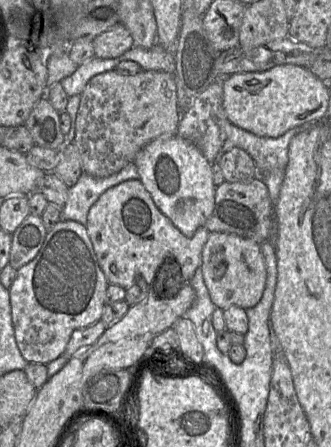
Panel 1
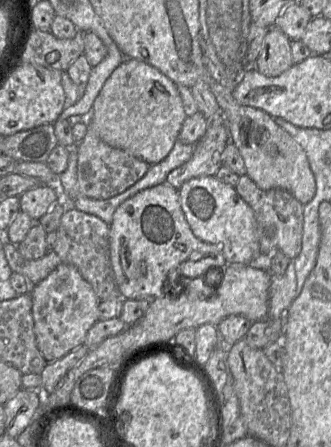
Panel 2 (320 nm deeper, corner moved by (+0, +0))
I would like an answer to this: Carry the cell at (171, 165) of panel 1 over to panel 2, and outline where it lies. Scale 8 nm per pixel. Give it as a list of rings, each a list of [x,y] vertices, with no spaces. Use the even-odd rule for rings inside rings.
[[[201,176],[186,181],[178,191],[182,210],[193,234],[204,242],[216,245],[228,264],[248,265],[261,255],[254,211],[236,192],[235,187],[215,176]]]

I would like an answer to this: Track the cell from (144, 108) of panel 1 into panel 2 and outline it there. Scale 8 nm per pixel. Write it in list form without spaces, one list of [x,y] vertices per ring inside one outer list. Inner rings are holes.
[[[90,123],[87,125],[84,138],[76,146],[77,195],[91,199],[105,200],[123,193],[139,181],[150,167],[147,162],[105,143]]]

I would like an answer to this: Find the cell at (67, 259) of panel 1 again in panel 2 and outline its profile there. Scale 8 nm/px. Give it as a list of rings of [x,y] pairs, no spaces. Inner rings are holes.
[[[72,265],[57,266],[45,279],[31,286],[30,295],[36,345],[47,363],[83,345],[88,331],[99,320],[101,301],[92,286]]]

